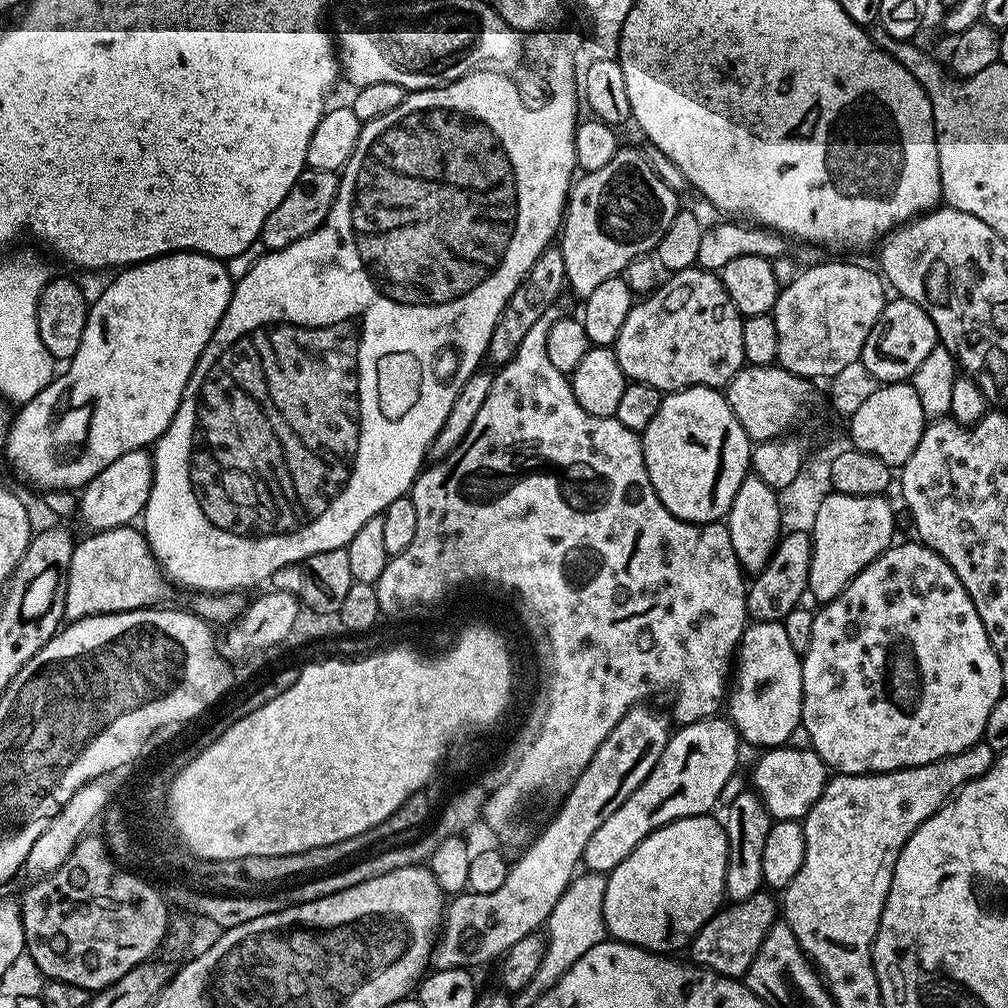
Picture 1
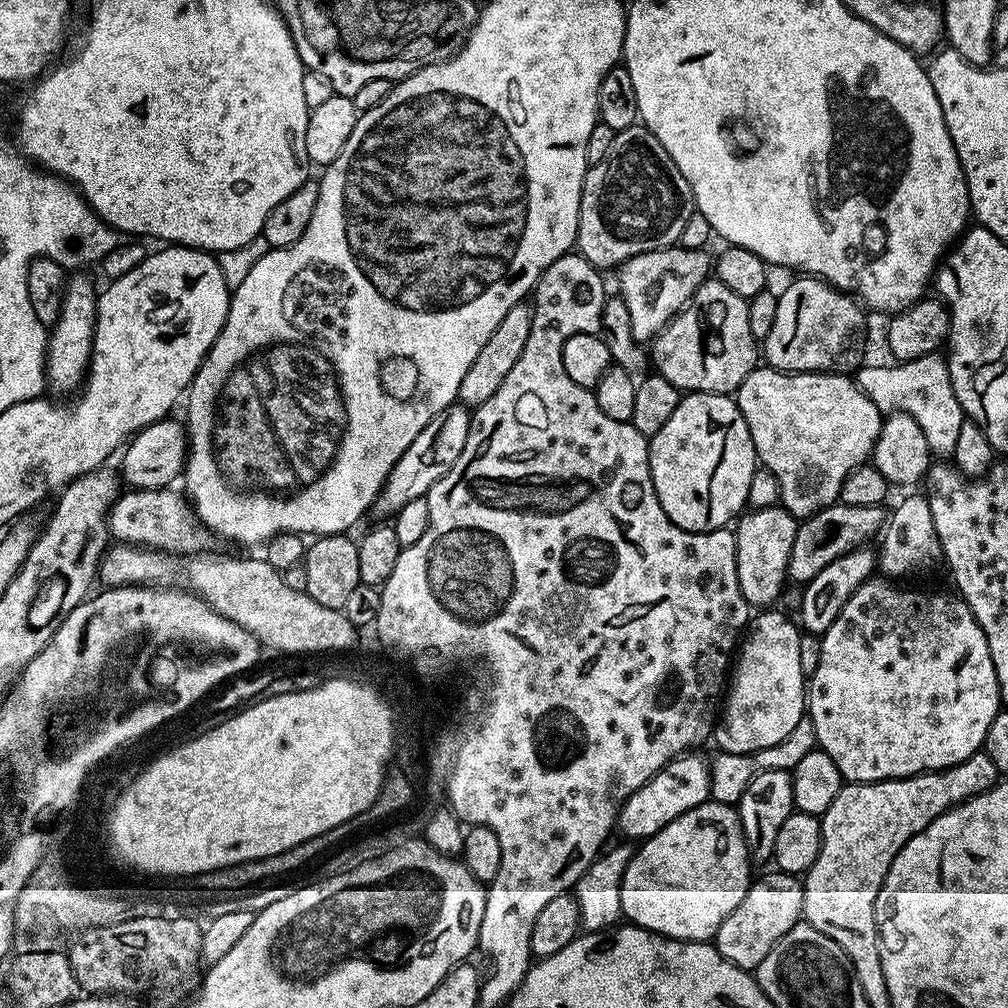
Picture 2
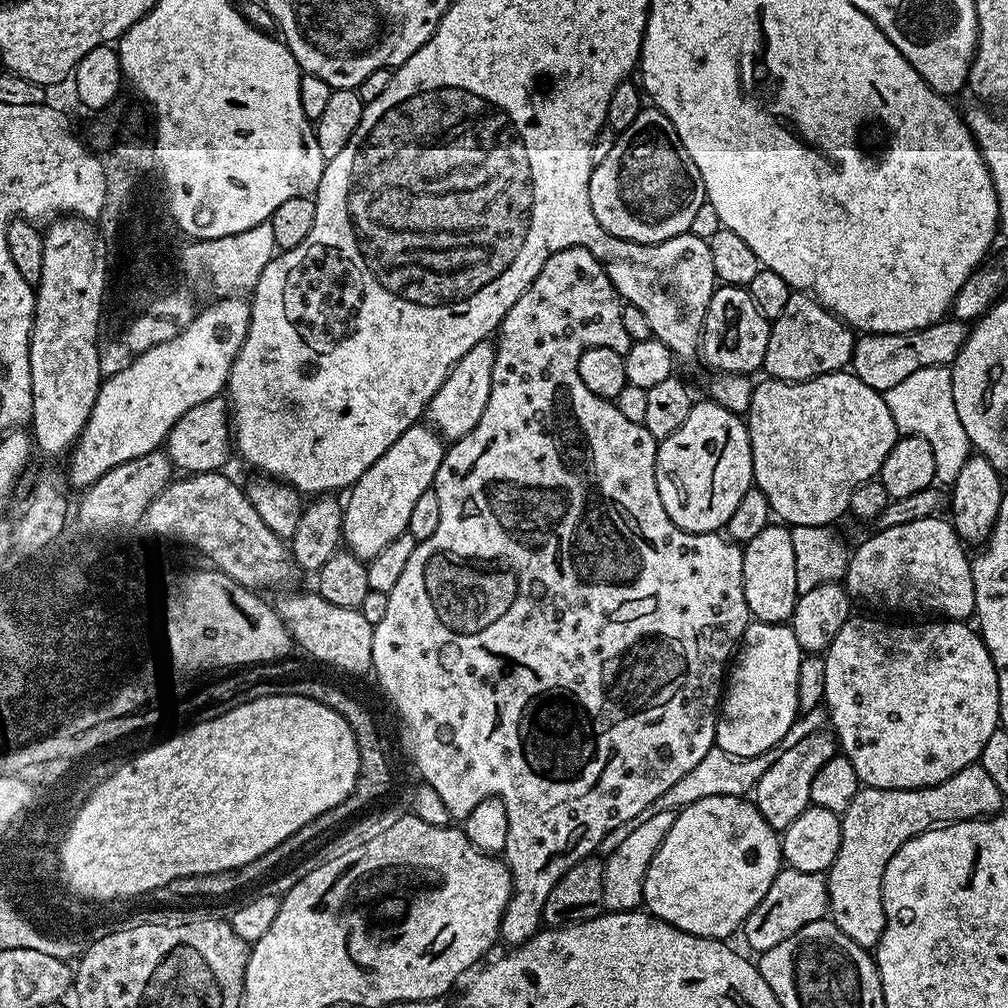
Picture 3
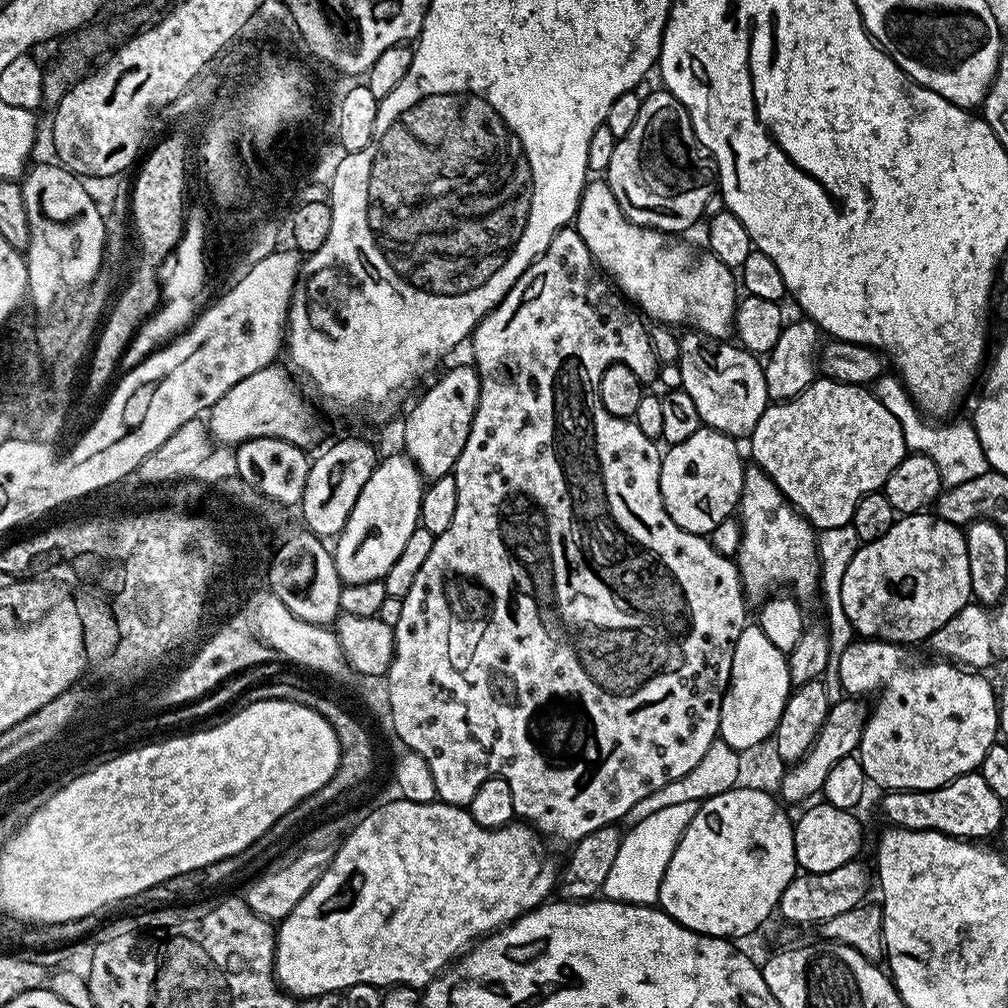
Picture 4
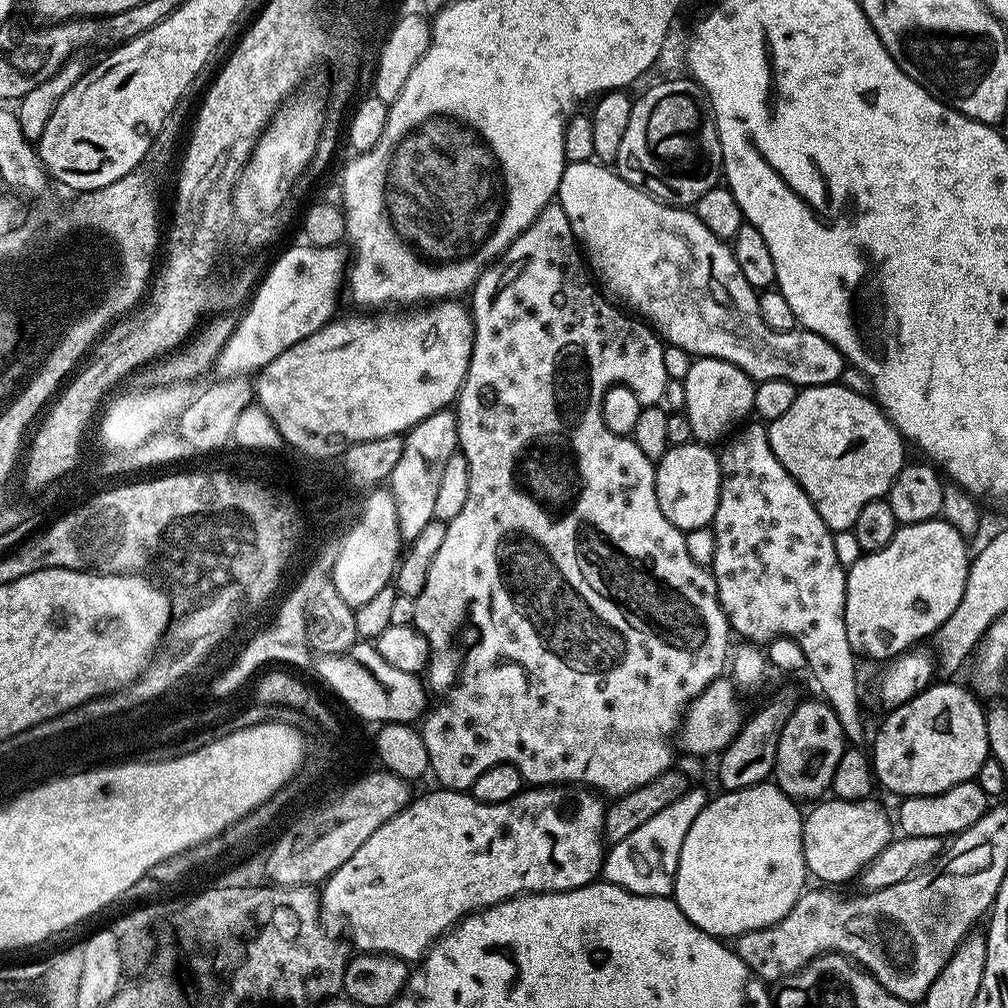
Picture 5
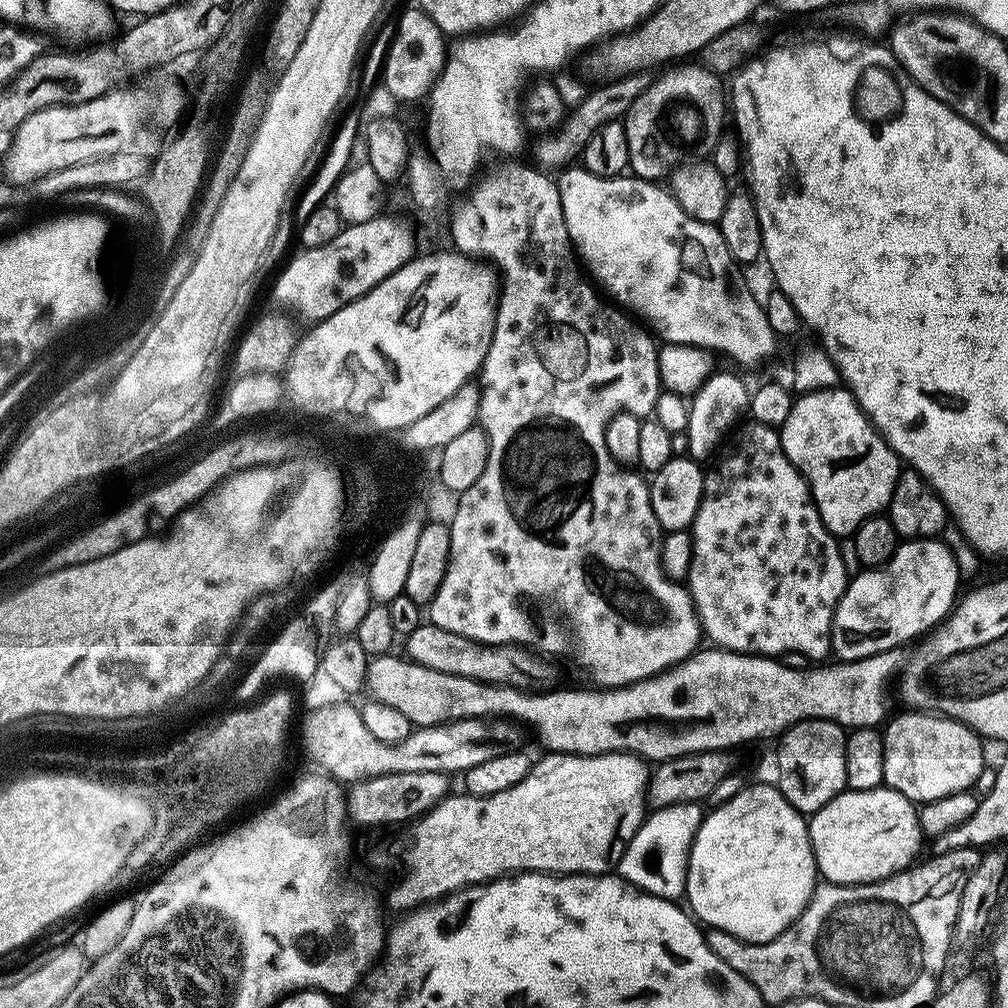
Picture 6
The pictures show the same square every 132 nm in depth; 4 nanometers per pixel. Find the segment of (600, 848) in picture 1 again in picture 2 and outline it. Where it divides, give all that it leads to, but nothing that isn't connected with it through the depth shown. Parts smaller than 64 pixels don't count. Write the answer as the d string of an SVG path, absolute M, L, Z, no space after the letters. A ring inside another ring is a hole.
M685 754L677 760L671 760L669 764L650 782L646 782L637 788L635 792L629 792L626 799L618 808L618 828L624 831L629 841L640 842L645 838L658 834L662 826L674 822L686 810L705 803L709 799L711 790L711 774L709 761L697 754Z

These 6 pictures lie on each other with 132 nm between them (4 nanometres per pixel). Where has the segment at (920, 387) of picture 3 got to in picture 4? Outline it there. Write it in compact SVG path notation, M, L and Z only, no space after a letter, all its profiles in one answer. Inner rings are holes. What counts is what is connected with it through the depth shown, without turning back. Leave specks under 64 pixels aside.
M895 374L880 376L876 383L871 385L870 390L876 395L878 402L882 402L882 406L886 406L886 410L890 410L890 414L894 414L894 418L898 418L898 422L902 426L902 438L906 442L908 452L922 454L926 458L930 458L930 462L934 462L934 466L938 466L941 485L950 488L962 486L962 482L970 482L990 470L986 462L986 454L982 450L982 442L978 442L978 434L967 419L960 420L957 424L933 422L917 408L911 394L904 389L903 382Z

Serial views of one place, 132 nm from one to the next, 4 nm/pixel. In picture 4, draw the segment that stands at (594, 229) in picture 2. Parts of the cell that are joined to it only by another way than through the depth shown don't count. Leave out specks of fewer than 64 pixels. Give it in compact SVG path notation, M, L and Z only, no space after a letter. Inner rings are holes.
M666 90L659 91L641 99L638 119L634 121L634 126L630 126L626 135L617 139L614 154L610 157L606 181L622 214L629 222L644 228L655 228L665 234L684 234L696 219L704 216L706 200L712 192L717 191L716 165L708 158L700 160L700 143L696 140L686 106L682 106L682 102L674 98L674 94Z

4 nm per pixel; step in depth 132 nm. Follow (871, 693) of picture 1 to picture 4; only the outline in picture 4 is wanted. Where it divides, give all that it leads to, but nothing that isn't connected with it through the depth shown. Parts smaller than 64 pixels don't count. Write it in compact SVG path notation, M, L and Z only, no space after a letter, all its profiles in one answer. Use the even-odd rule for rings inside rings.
M856 638L842 653L835 675L848 694L880 692L870 708L866 726L862 730L858 759L869 781L883 790L925 792L940 788L954 778L975 772L990 746L997 743L1000 730L998 692L987 680L987 675L969 670L951 662L919 664L912 660L907 647L892 644L889 640Z

